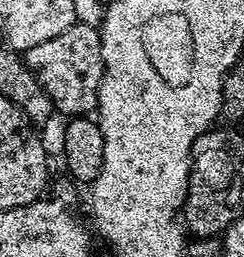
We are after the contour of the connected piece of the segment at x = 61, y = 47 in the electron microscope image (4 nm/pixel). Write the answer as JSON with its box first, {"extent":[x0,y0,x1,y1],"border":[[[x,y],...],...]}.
{"extent":[23,23,102,117],"border":[[[72,23],[59,34],[51,34],[46,41],[23,52],[23,65],[35,75],[53,108],[65,117],[88,115],[97,108],[98,83],[102,79],[99,32],[86,25]]]}

